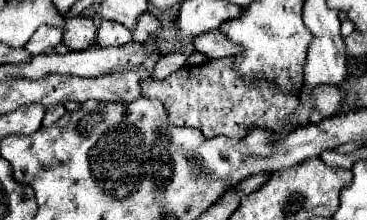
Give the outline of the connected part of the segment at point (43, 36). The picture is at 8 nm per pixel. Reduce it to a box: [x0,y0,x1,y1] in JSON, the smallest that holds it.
[25,26,63,56]

